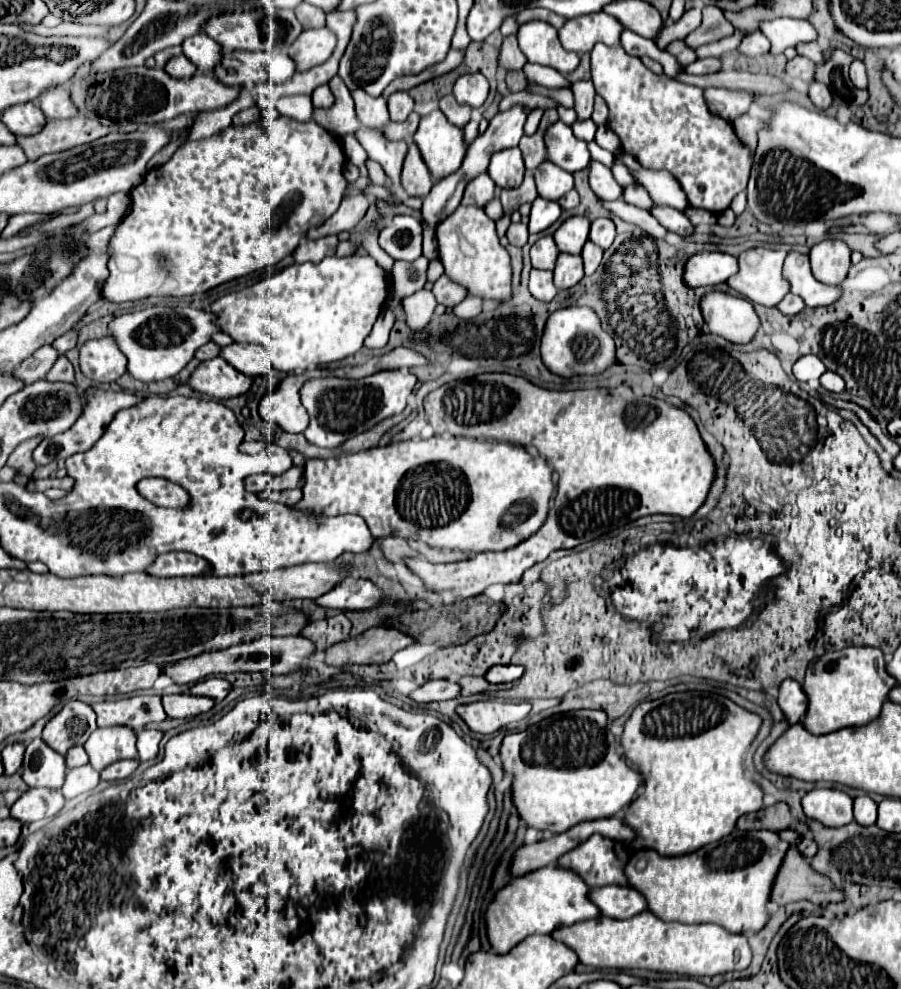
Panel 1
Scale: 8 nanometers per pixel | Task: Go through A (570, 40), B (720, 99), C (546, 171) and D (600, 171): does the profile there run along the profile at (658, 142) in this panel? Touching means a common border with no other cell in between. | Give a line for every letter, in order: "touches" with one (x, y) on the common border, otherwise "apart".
A: touches (604, 43)
B: touches (711, 111)
C: apart
D: apart

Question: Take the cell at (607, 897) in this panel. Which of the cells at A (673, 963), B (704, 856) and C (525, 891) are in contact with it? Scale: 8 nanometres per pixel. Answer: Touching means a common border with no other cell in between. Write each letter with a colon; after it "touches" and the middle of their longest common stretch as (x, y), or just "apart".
A: touches (623, 919)
B: touches (640, 893)
C: touches (595, 902)

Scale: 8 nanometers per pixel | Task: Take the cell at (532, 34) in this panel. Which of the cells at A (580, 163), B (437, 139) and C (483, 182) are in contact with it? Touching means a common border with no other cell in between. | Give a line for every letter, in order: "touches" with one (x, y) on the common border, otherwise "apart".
A: apart
B: apart
C: apart

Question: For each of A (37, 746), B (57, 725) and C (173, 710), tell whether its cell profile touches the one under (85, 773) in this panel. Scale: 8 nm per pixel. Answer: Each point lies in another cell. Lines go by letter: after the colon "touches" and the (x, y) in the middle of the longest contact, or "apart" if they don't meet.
A: touches (65, 777)
B: apart
C: apart

